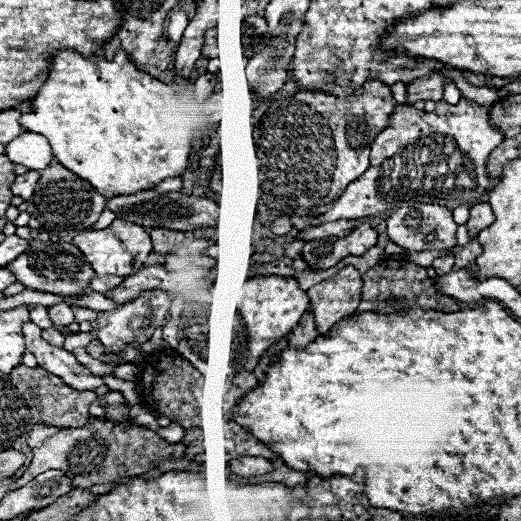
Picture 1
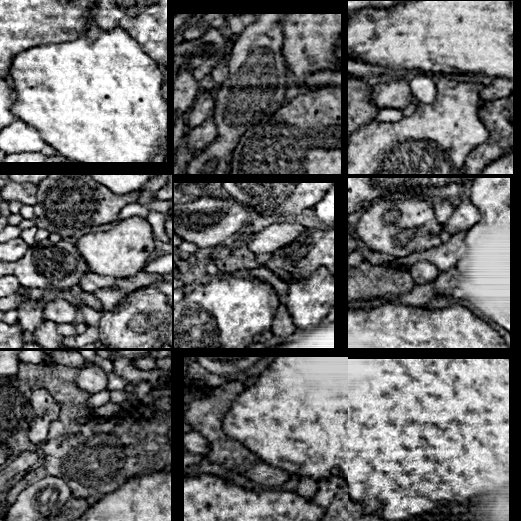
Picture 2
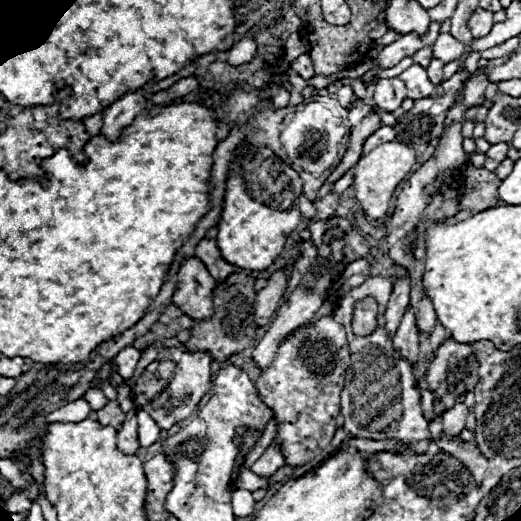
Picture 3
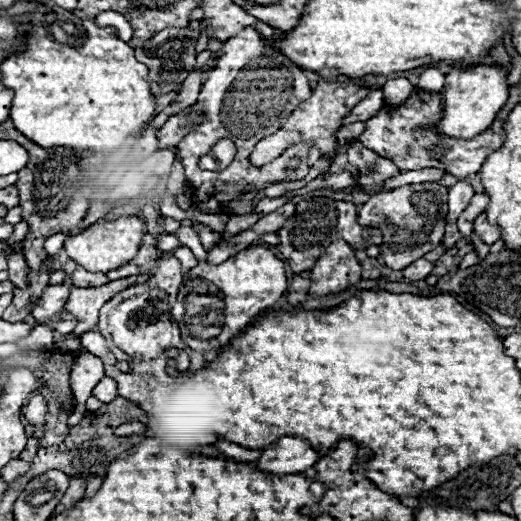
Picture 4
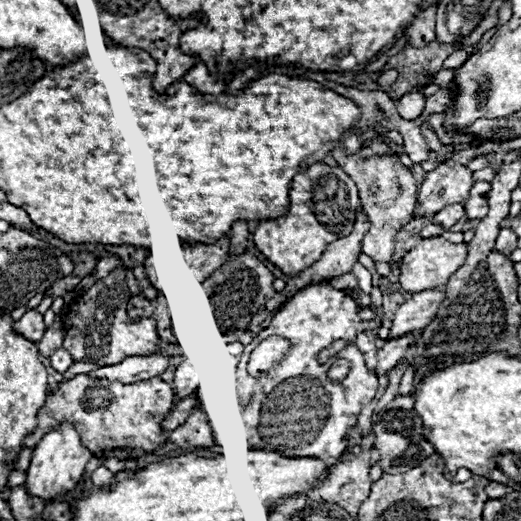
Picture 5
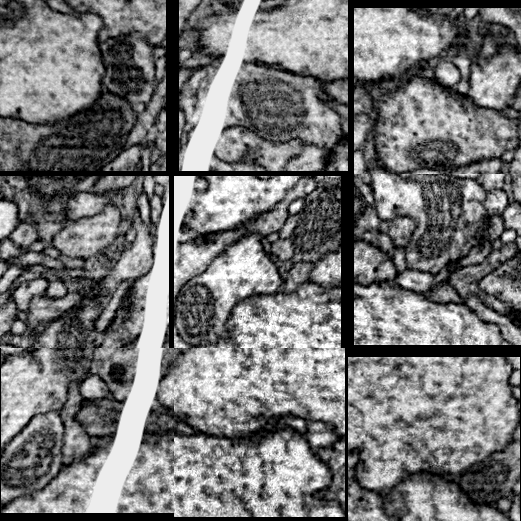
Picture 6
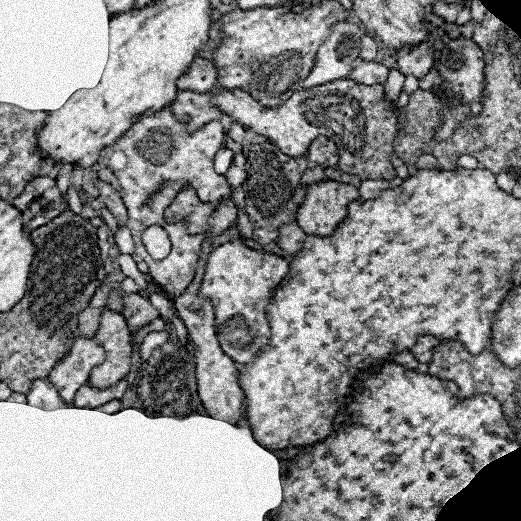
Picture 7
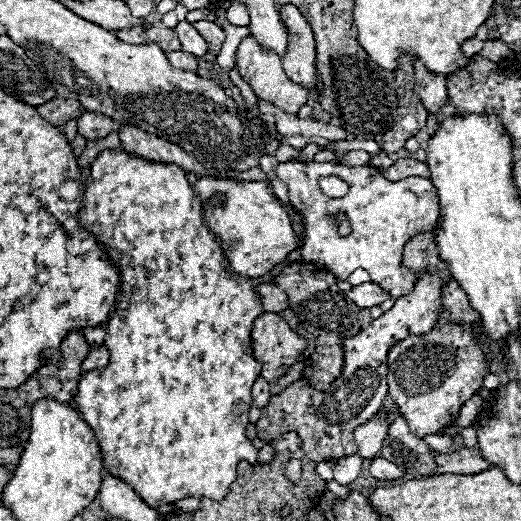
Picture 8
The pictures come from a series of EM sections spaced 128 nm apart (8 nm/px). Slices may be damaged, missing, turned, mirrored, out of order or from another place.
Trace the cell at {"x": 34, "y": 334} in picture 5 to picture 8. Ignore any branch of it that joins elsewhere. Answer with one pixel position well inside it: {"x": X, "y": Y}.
{"x": 354, "y": 513}

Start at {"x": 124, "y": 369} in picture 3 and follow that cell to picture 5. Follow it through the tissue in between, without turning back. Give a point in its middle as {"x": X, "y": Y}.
{"x": 104, "y": 265}

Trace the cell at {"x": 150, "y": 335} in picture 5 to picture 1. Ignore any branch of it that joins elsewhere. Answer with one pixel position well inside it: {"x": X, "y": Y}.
{"x": 421, "y": 227}

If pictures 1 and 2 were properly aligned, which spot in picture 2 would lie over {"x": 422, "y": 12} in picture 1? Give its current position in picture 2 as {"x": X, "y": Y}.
{"x": 401, "y": 13}

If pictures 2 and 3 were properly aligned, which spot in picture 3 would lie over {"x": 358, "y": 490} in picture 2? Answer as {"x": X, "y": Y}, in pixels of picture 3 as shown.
{"x": 37, "y": 164}

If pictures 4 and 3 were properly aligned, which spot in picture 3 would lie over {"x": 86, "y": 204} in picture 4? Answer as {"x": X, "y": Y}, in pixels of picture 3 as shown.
{"x": 431, "y": 192}

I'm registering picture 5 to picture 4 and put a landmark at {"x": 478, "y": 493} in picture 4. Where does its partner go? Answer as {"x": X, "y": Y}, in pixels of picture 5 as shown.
{"x": 13, "y": 56}

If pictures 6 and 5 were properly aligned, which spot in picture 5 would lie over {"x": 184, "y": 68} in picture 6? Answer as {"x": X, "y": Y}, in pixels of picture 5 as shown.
{"x": 367, "y": 434}

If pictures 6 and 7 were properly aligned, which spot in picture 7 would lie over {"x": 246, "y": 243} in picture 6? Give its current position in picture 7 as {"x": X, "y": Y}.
{"x": 231, "y": 257}

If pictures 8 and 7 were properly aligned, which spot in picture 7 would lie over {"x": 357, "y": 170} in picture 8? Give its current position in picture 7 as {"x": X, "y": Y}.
{"x": 132, "y": 228}

